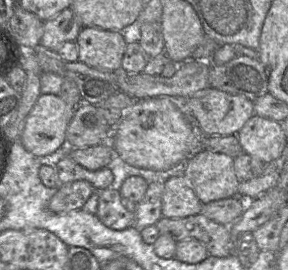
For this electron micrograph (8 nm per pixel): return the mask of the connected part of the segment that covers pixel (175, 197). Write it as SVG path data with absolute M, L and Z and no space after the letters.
M182 176L172 177L164 183L162 217L181 219L200 214L203 204L192 186Z

